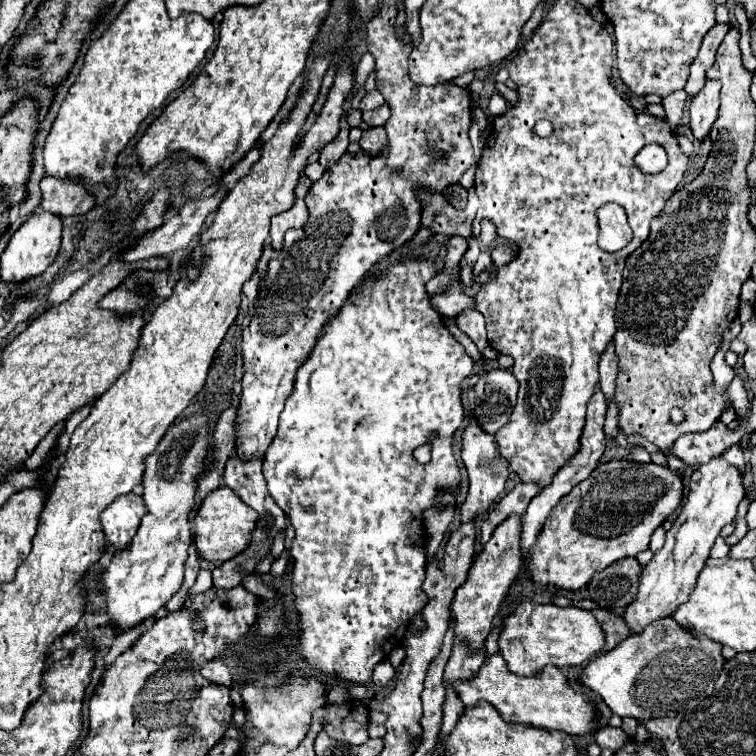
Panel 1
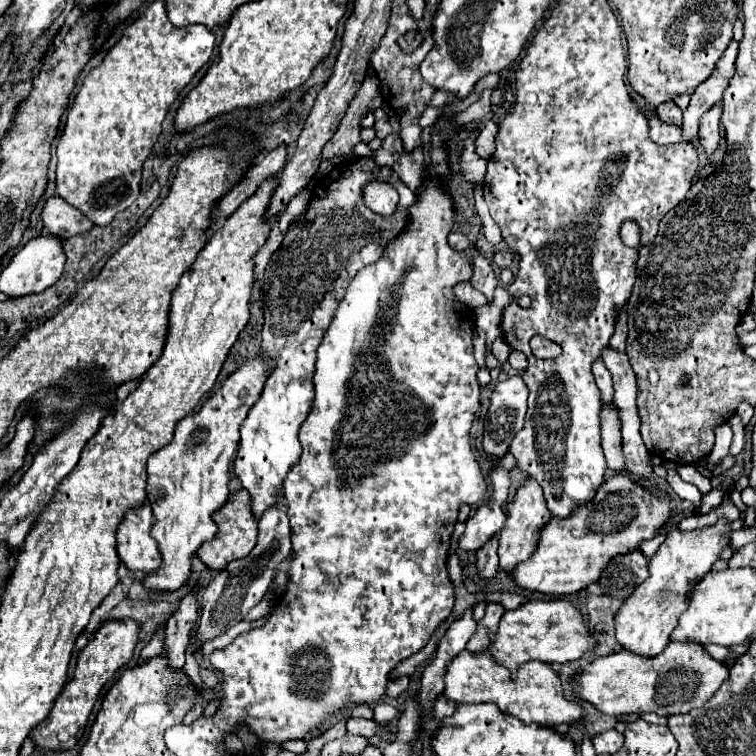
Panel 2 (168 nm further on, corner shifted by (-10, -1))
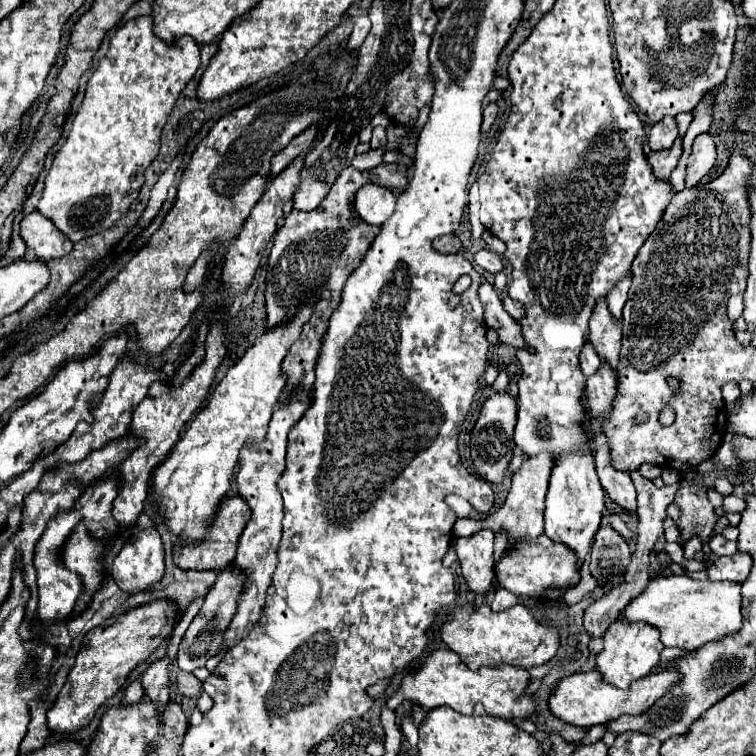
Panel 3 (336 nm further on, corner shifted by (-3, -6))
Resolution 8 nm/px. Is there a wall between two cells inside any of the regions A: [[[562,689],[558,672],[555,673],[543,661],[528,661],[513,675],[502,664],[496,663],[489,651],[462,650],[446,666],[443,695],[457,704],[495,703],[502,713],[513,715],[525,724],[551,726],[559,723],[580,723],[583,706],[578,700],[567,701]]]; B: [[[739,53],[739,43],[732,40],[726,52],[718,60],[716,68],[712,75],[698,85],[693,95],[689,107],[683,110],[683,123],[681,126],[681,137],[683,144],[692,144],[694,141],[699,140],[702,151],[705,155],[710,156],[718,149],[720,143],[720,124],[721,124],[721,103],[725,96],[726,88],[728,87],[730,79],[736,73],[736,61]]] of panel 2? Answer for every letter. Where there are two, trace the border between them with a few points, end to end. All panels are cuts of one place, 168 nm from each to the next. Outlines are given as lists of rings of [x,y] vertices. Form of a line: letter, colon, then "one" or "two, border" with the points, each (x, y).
A: one
B: two, border (720, 104), (715, 104), (700, 118), (698, 123), (699, 139)

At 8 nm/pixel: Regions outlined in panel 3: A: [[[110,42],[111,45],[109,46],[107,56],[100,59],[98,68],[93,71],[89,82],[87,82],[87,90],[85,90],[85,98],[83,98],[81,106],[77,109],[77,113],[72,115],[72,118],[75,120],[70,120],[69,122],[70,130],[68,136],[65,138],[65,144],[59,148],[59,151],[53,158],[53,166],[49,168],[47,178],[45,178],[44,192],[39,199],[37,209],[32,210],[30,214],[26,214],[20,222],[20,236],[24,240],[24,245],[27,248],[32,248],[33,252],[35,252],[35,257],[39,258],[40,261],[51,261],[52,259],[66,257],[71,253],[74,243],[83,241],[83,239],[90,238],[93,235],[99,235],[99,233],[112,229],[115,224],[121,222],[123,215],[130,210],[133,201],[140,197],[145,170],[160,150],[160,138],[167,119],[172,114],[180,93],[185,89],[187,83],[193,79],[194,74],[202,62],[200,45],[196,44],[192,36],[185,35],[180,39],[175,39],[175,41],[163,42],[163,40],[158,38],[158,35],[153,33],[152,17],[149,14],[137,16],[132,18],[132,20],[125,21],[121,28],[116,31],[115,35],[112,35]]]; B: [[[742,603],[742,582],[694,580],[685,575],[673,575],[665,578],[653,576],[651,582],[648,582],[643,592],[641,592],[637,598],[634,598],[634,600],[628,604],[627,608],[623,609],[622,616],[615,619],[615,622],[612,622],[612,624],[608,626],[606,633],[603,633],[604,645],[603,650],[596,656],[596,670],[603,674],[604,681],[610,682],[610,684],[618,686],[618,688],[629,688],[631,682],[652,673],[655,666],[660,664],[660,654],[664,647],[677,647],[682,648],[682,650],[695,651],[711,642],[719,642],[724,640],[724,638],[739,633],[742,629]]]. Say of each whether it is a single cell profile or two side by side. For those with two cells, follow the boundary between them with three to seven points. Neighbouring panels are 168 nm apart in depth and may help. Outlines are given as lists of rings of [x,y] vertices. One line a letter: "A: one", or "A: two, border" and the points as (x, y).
A: two, border (37, 208), (54, 224), (73, 243)
B: two, border (622, 616), (631, 622), (645, 621), (652, 625), (659, 633), (659, 641), (664, 646)

